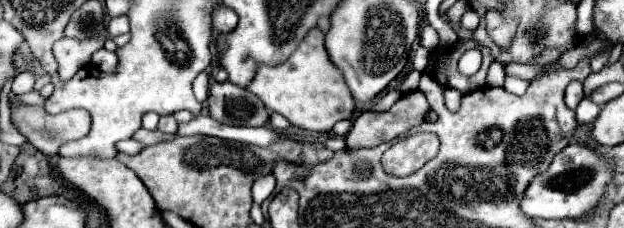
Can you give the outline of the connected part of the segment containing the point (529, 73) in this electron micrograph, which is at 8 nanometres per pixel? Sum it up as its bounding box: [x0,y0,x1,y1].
[505,64,545,82]

